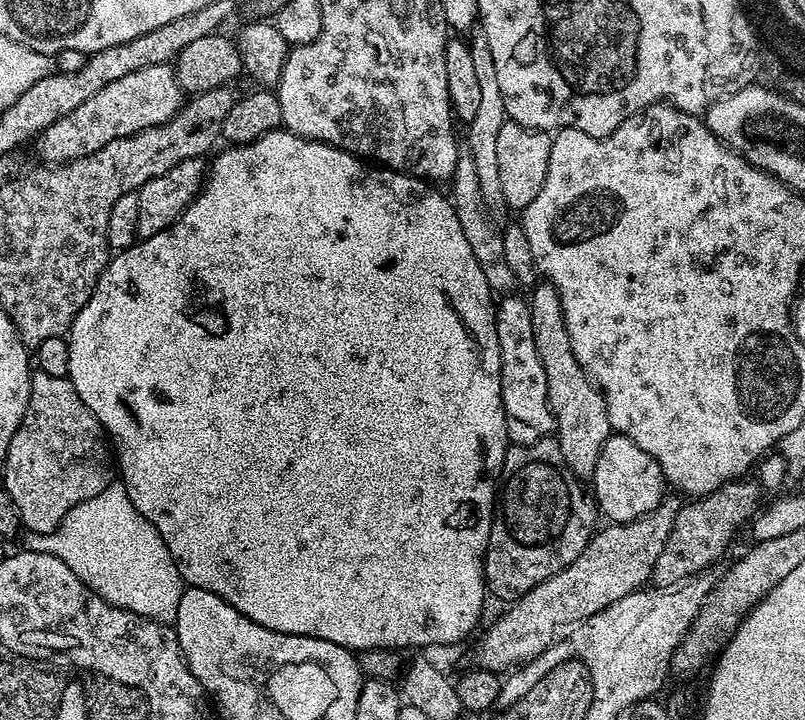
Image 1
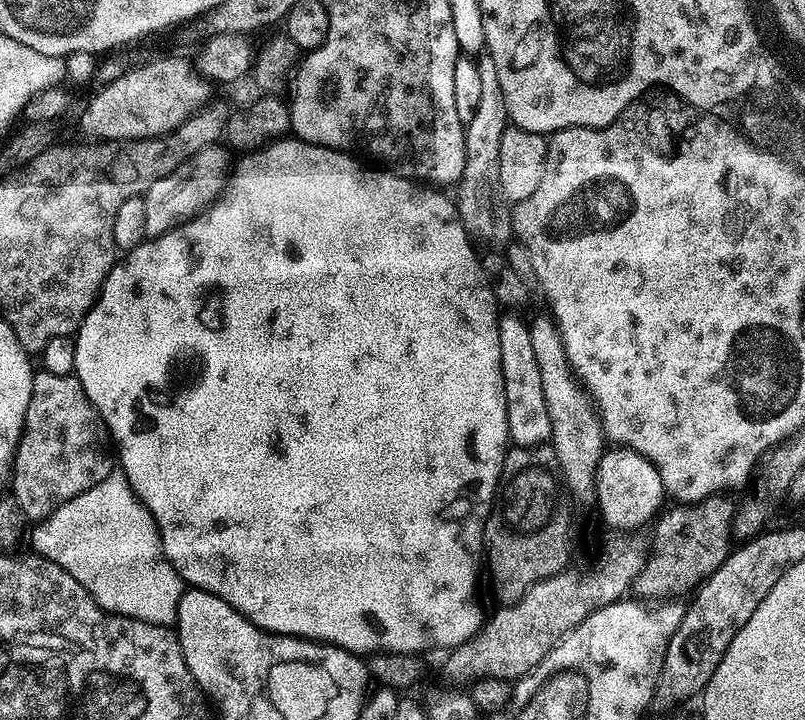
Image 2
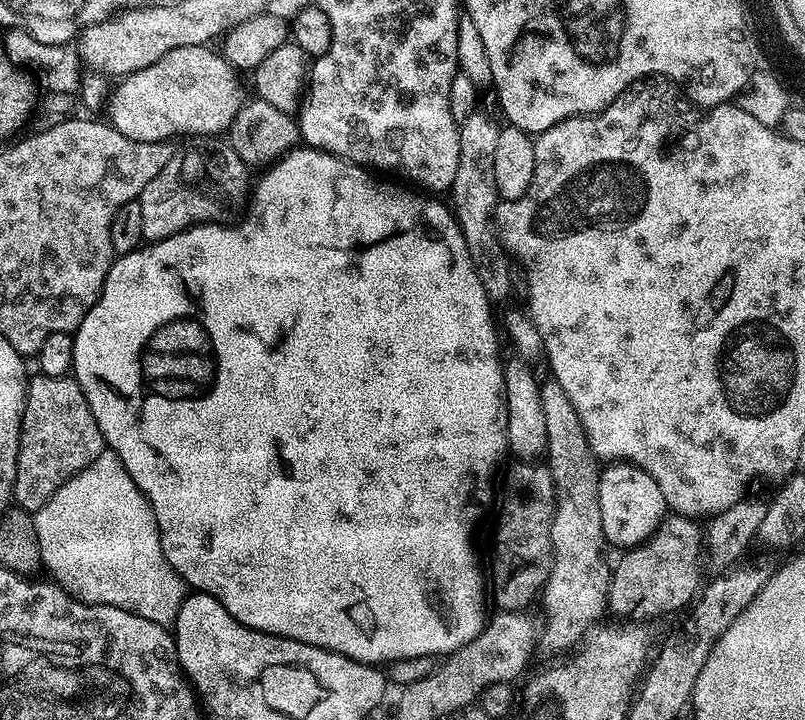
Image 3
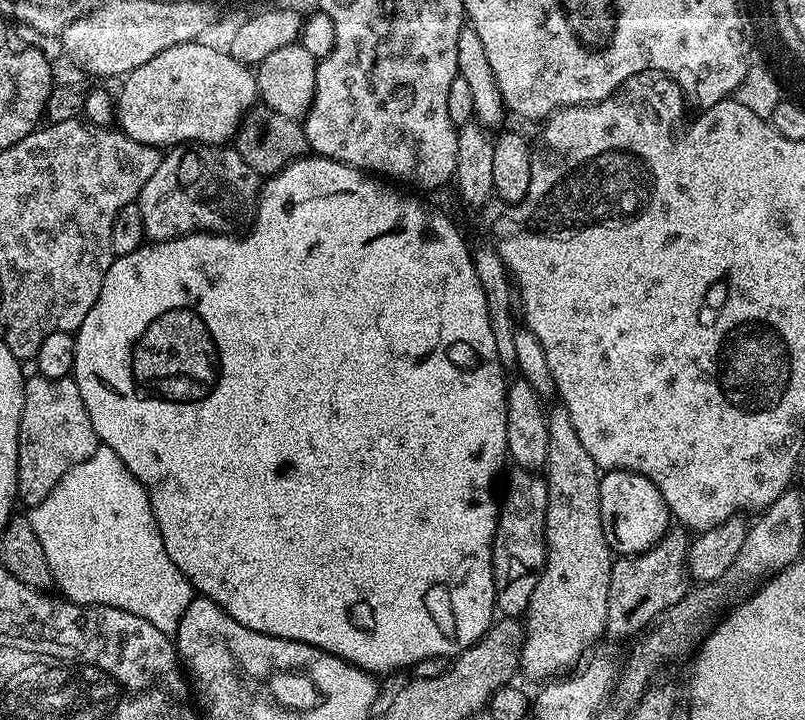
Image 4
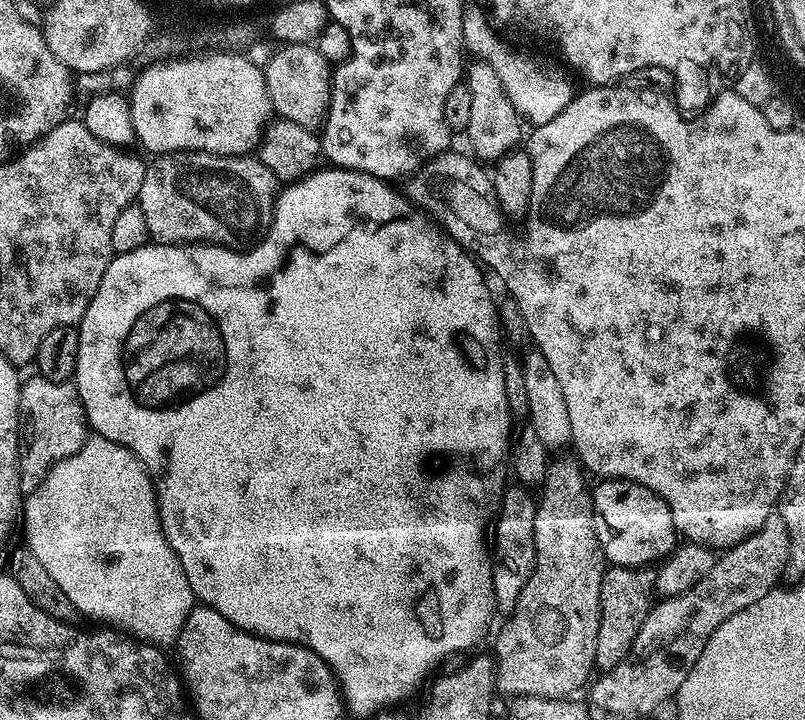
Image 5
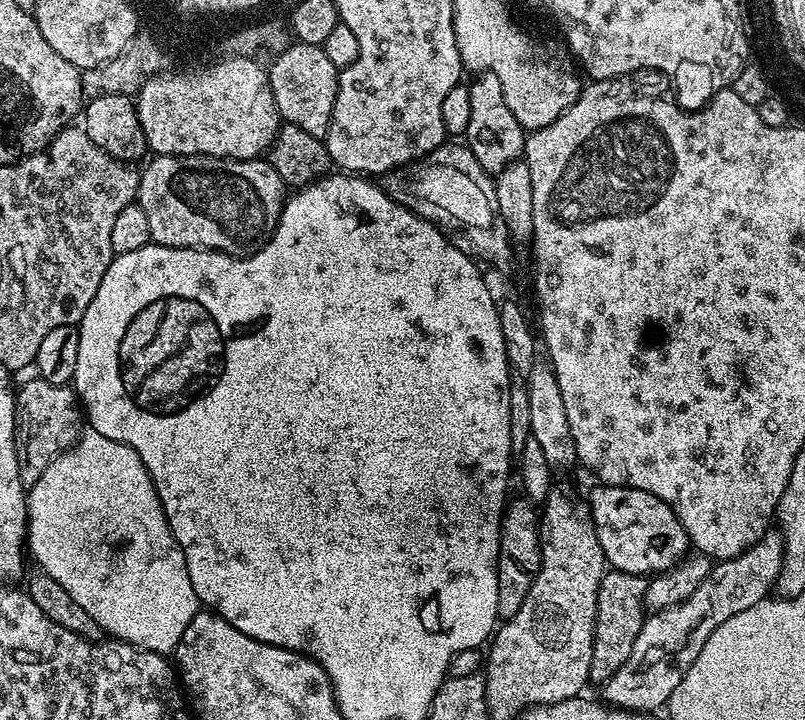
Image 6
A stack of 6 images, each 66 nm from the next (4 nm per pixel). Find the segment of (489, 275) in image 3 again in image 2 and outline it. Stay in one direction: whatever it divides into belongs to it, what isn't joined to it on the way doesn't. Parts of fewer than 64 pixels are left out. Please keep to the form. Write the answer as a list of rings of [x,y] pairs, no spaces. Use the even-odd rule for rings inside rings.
[[[481,55],[475,61],[478,70],[478,78],[482,78],[482,87],[478,98],[478,110],[474,110],[474,118],[464,130],[464,141],[466,142],[466,166],[462,166],[462,178],[455,193],[456,210],[460,214],[460,220],[473,241],[485,244],[488,248],[503,249],[513,239],[512,235],[512,214],[509,205],[502,194],[502,186],[498,182],[498,146],[502,143],[502,134],[510,126],[508,111],[502,98],[502,86],[498,86],[498,72],[494,70],[494,62],[487,55]]]

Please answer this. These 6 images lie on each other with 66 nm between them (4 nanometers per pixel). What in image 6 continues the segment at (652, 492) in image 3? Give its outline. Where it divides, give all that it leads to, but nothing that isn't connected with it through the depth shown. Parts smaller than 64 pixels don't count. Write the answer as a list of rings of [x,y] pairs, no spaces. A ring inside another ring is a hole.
[[[623,484],[596,486],[590,495],[590,507],[604,559],[615,571],[655,574],[689,555],[690,541],[680,519],[670,505],[646,490]]]

